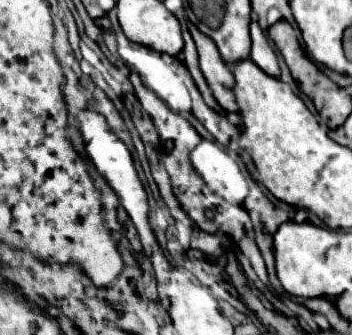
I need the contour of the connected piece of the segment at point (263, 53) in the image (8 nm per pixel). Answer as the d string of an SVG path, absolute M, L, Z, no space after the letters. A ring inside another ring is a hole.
M252 21L250 25L250 33L252 33L252 53L250 53L250 59L270 77L280 77L280 67L278 67L278 59L276 59L276 53L274 49L268 45L260 25L256 21Z

